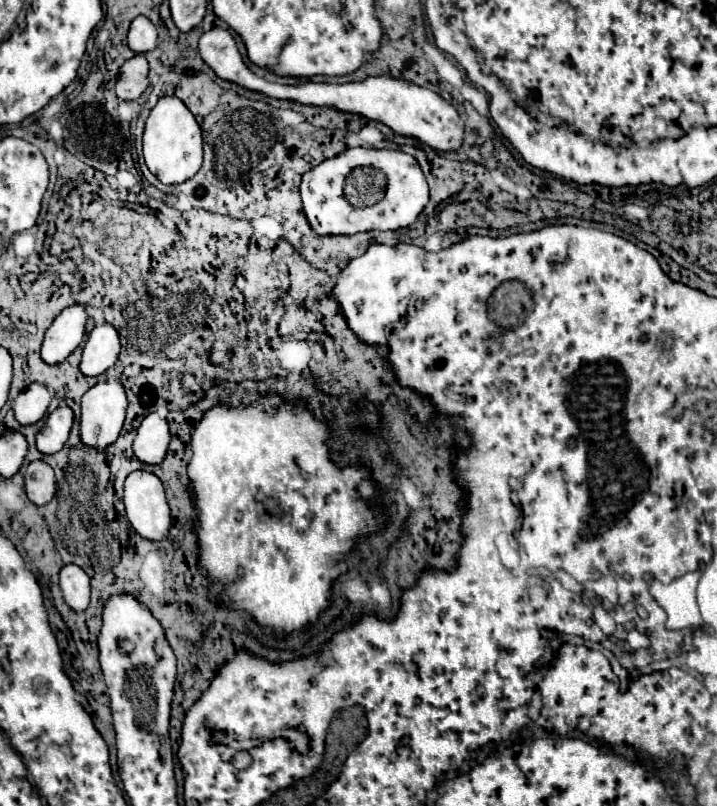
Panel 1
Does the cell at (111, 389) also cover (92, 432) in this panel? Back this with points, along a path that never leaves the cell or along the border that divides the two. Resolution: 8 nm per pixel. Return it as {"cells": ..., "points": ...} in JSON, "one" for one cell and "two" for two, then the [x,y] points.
{"cells":"one","points":[[99,410]]}

